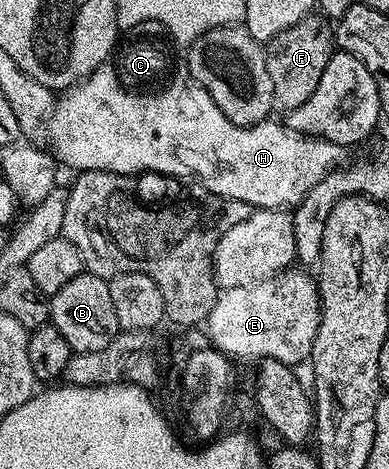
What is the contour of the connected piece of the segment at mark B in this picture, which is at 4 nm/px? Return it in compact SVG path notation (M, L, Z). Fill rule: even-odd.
M90 273L73 277L49 299L49 323L65 337L72 352L105 349L121 328L113 309L113 297L109 294L108 280Z

